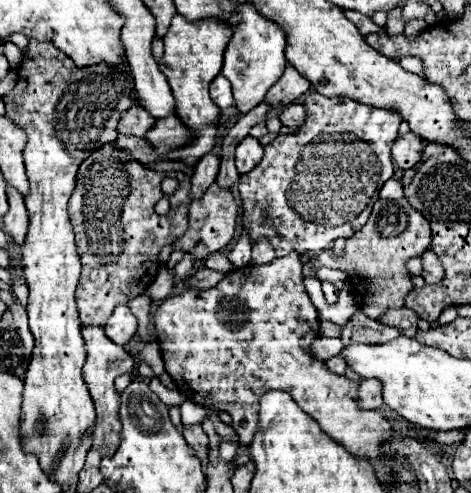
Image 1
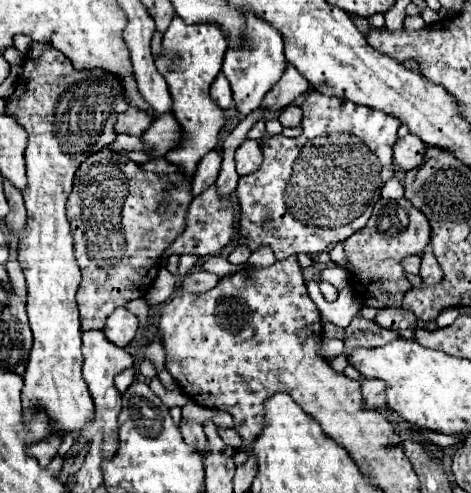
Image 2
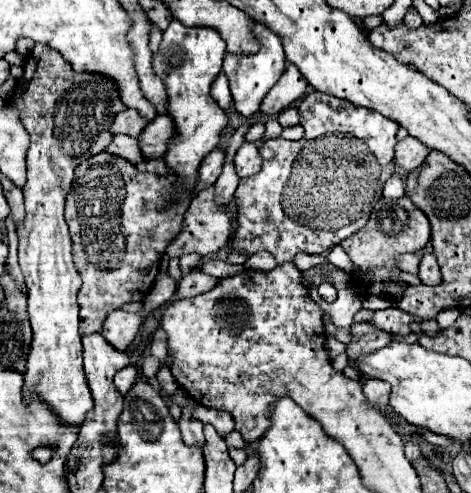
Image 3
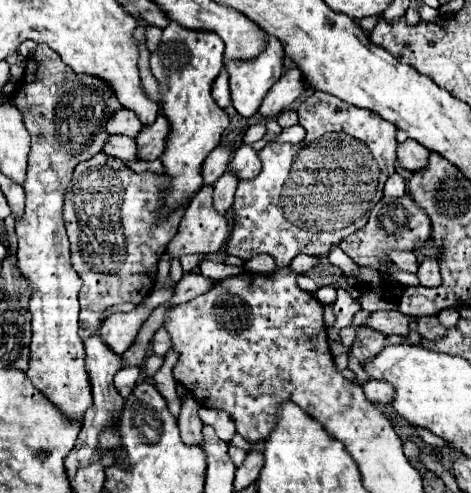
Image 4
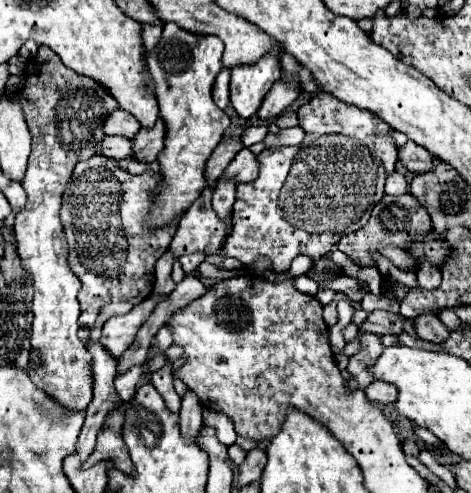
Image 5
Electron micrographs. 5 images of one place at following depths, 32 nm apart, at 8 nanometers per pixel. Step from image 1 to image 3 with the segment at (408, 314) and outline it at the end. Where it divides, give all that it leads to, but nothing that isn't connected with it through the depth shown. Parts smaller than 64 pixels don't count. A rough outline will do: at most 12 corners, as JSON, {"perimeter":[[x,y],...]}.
{"perimeter":[[398,308],[378,310],[370,320],[388,334],[408,338],[414,318]]}

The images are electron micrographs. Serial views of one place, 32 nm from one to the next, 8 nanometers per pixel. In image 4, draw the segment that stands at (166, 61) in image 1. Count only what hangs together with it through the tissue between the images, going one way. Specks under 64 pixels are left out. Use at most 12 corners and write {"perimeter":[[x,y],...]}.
{"perimeter":[[176,22],[150,54],[172,124],[160,218],[190,204],[230,124],[210,96],[224,42]]}

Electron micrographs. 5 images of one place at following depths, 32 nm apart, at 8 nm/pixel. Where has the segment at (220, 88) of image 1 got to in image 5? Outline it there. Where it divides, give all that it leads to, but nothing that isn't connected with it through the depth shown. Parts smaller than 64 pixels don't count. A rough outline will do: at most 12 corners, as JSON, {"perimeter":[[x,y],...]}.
{"perimeter":[[222,70],[216,78],[212,96],[218,108],[230,104],[228,84],[230,70]]}

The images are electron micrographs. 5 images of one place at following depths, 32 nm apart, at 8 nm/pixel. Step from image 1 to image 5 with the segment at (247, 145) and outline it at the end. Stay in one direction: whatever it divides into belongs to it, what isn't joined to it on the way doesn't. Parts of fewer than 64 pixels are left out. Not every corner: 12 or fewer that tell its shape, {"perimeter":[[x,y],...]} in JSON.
{"perimeter":[[244,148],[220,178],[236,184],[258,176],[256,156]]}

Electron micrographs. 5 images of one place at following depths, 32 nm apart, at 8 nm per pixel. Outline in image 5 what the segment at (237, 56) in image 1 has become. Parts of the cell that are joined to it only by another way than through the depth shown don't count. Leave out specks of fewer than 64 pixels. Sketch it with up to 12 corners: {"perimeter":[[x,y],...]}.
{"perimeter":[[278,54],[232,68],[230,102],[240,118],[258,112],[280,80]]}

